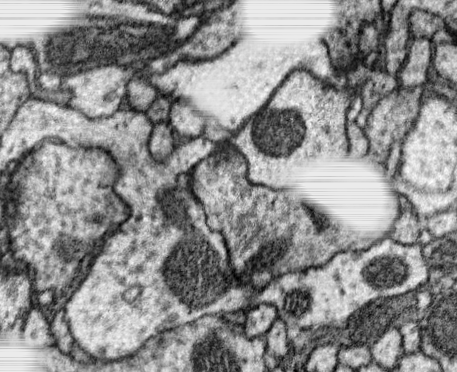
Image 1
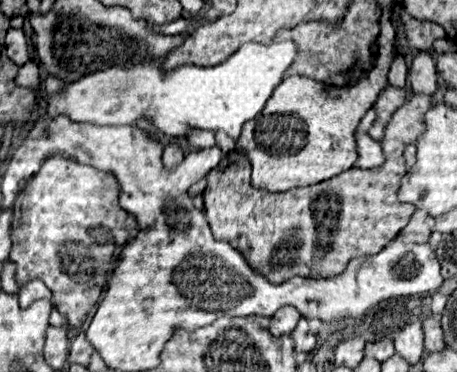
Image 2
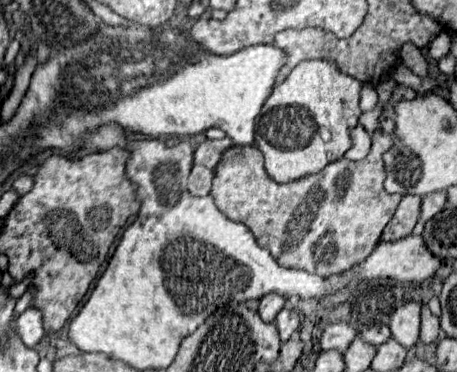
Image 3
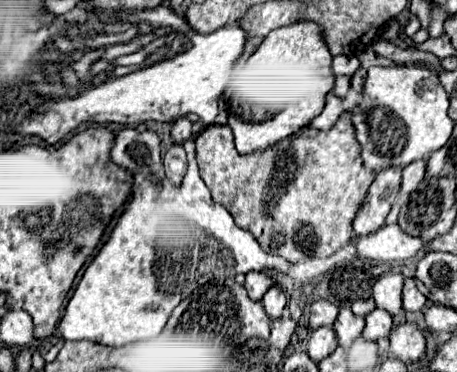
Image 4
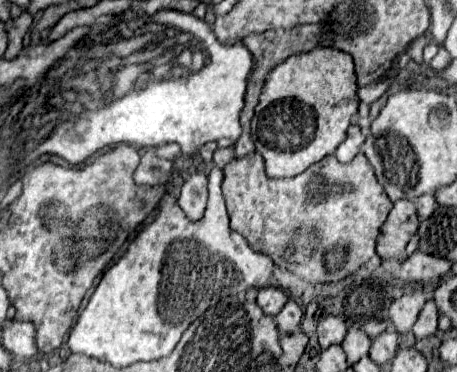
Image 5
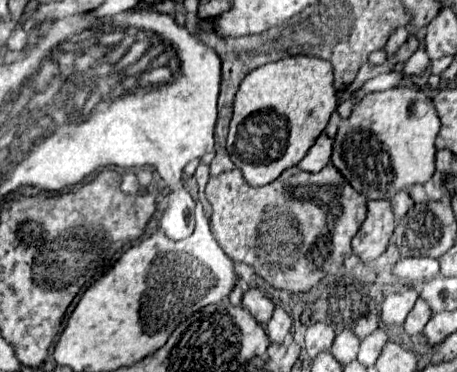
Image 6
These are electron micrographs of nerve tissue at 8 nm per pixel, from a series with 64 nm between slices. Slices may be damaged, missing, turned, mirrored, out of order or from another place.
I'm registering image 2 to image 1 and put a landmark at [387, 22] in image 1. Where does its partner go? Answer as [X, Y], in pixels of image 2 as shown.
[386, 30]

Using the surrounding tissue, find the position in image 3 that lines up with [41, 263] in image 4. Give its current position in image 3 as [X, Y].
[58, 265]

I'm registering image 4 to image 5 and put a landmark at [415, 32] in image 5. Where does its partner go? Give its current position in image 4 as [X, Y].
[390, 10]

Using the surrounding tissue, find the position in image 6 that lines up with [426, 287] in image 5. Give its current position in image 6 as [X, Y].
[412, 287]

